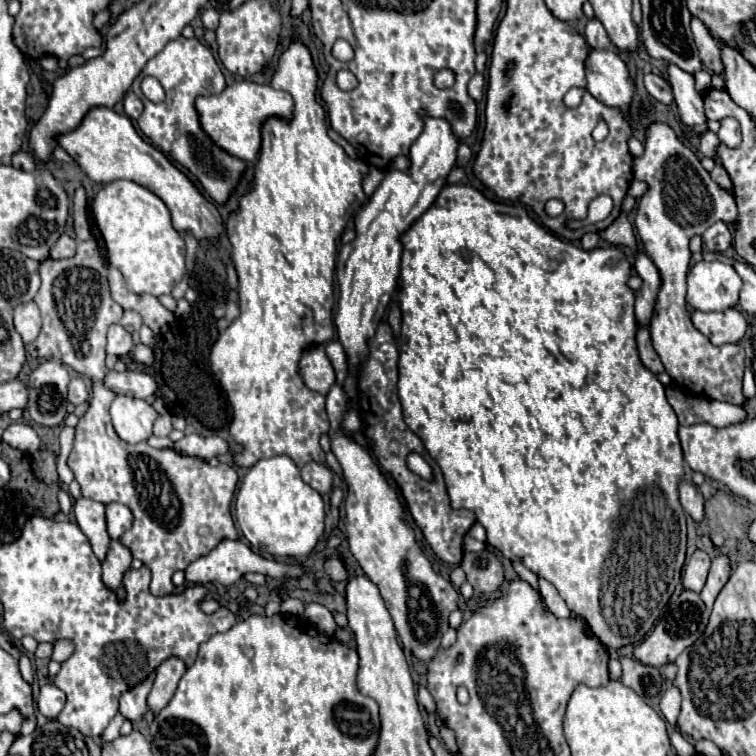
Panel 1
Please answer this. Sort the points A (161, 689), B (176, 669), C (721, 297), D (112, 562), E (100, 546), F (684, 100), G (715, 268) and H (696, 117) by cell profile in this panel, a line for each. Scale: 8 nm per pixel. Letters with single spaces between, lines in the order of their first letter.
A B
C G
D
E
F H

